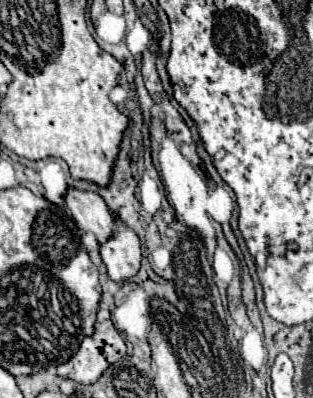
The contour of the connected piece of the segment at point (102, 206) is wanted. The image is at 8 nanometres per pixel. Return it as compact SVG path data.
M67 188L65 204L81 230L93 232L99 244L109 240L115 226L115 218L105 200L97 192Z

